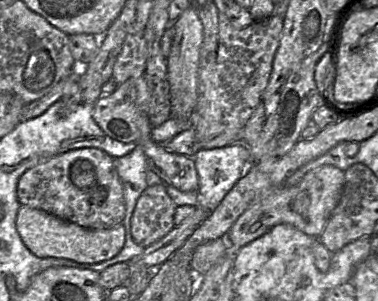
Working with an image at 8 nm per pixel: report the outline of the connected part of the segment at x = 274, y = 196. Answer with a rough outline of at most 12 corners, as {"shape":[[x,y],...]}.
{"shape":[[324,165],[281,185],[223,238],[237,251],[278,224],[319,238],[345,171]]}

